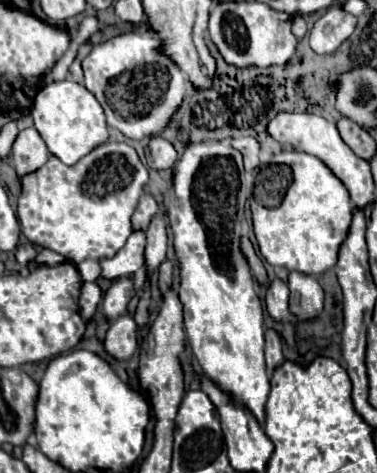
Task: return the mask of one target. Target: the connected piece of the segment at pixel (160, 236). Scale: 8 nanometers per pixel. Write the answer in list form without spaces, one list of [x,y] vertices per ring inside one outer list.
[[[160,211],[152,217],[152,221],[146,229],[146,237],[148,237],[148,243],[146,243],[146,253],[144,255],[146,255],[148,271],[152,273],[166,259],[166,245],[168,245],[166,217]]]

